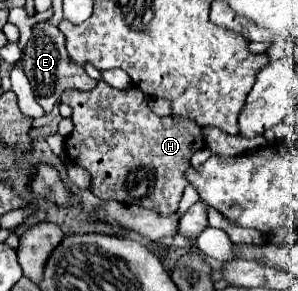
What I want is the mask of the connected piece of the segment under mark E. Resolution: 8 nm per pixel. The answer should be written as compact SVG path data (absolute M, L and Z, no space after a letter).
M48 21L44 23L36 23L32 27L32 37L24 49L24 57L22 57L22 65L24 65L24 73L32 83L34 95L38 99L38 103L46 109L52 111L52 107L60 101L60 95L66 89L78 89L78 91L90 91L92 87L96 87L96 81L90 79L86 75L86 71L82 67L76 67L66 53L66 45L64 45L64 35L58 27L50 25Z

